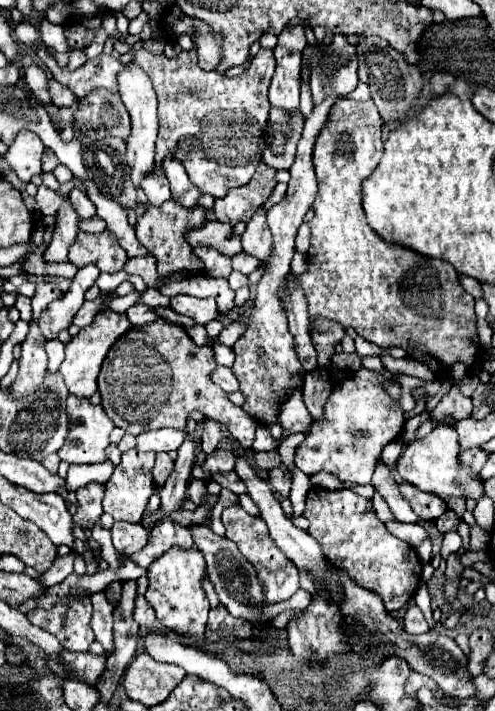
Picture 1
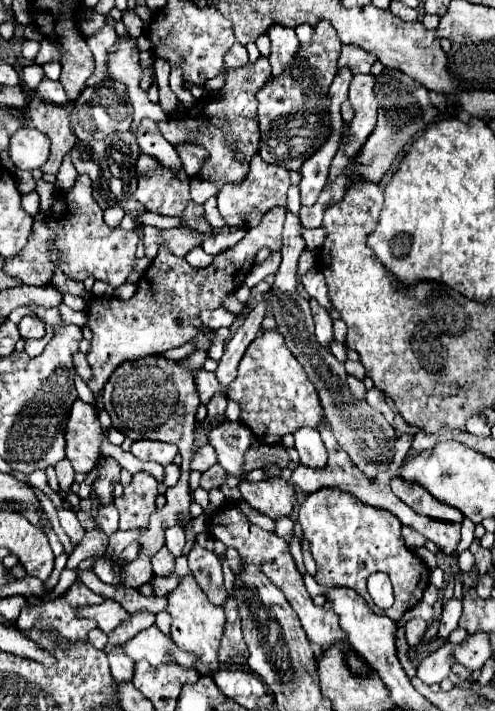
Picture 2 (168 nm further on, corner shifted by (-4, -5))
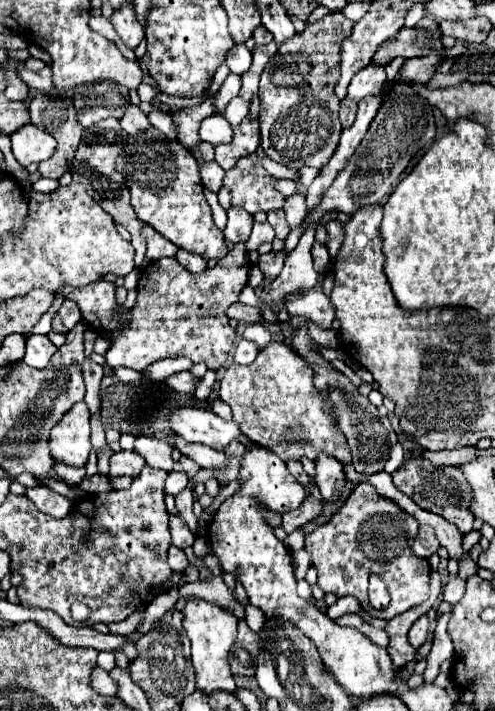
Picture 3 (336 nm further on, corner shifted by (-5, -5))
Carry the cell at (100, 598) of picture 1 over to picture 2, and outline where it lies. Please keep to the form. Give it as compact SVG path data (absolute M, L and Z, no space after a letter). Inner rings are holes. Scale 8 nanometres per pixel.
M122 645L112 647L112 651L108 653L110 659L110 669L112 669L112 677L118 683L126 683L132 681L134 677L134 661L126 659L126 655L122 655Z

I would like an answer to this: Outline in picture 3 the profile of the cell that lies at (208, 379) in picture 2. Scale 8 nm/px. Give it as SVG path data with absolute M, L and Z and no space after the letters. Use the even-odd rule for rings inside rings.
M181 371L181 373L175 373L175 375L165 379L167 387L171 387L177 393L185 393L185 395L195 395L195 389L197 389L199 381L201 379L195 377L191 371Z

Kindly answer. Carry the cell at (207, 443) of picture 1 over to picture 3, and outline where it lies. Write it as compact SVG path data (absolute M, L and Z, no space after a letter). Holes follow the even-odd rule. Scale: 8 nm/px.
M181 457L177 463L175 463L175 467L173 467L175 471L185 471L187 473L187 477L195 477L197 475L197 471L201 469L193 459L187 459L187 457Z

